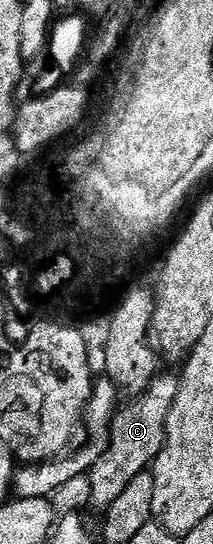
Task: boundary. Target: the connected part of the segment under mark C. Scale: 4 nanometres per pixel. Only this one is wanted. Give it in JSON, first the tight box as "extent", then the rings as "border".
{"extent":[87,373,180,512],"border":[[[158,373],[153,382],[142,394],[132,399],[130,406],[122,405],[113,415],[113,422],[109,425],[109,443],[107,452],[99,456],[97,463],[89,469],[87,481],[89,481],[89,494],[93,497],[93,506],[99,512],[105,512],[109,506],[115,504],[127,489],[127,484],[135,480],[135,476],[146,473],[147,468],[152,467],[153,461],[159,456],[159,452],[165,446],[165,433],[167,432],[167,416],[171,416],[171,408],[175,404],[175,396],[179,396],[180,377],[176,373]]]}

